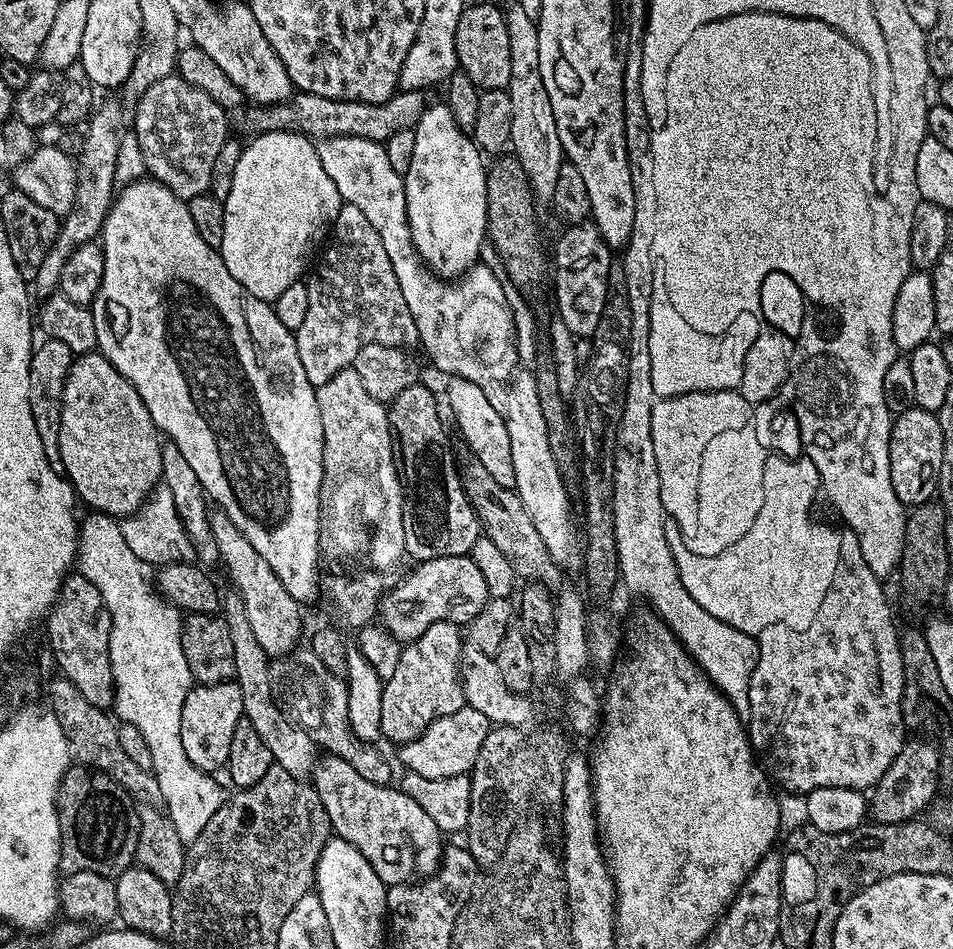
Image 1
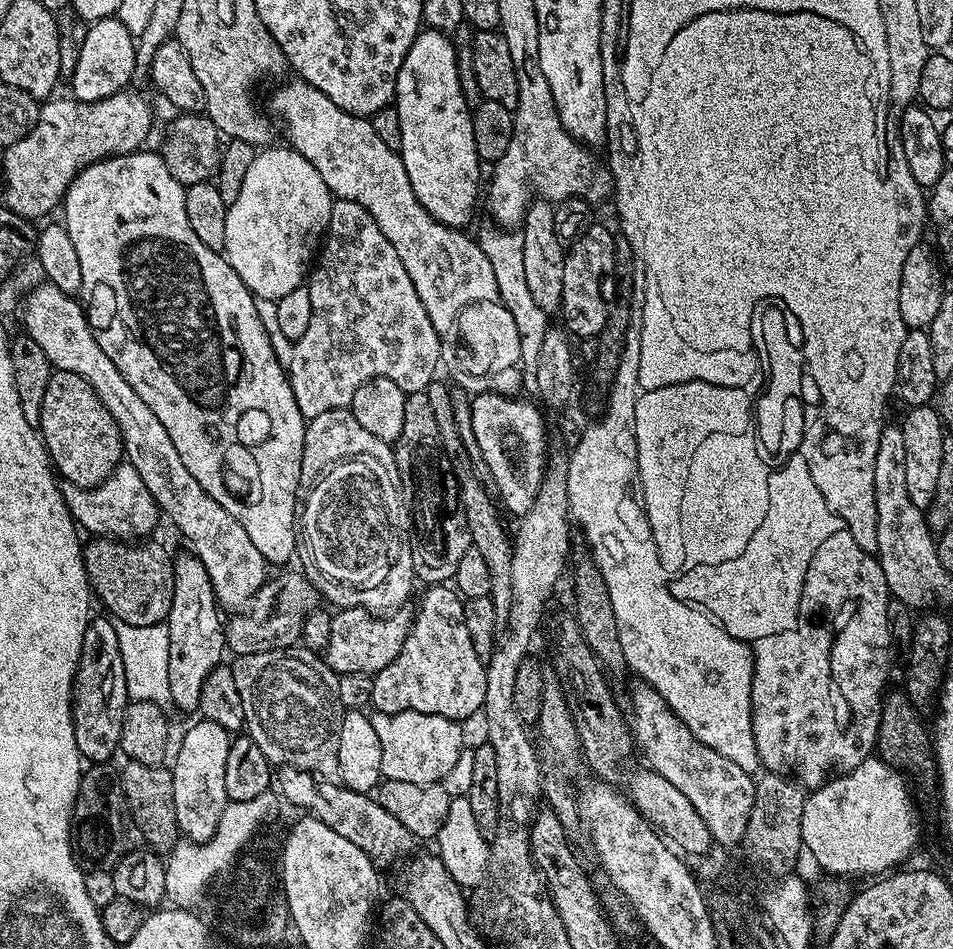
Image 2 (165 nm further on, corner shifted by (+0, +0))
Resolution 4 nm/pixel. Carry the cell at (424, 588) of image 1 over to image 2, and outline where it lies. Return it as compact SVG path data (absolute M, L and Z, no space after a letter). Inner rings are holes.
M340 608L330 622L330 642L323 650L323 657L337 674L363 674L372 676L380 672L402 650L408 637L412 616L404 610L388 615L373 614L366 608Z

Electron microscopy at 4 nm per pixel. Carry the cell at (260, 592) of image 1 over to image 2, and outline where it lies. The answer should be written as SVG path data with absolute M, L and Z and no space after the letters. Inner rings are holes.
M45 282L23 297L23 312L23 331L34 338L38 346L42 346L53 369L86 378L111 413L120 427L120 440L124 444L127 463L138 470L146 489L159 505L159 511L165 517L168 515L173 526L192 543L191 551L206 566L206 574L210 574L217 604L224 610L247 608L252 597L269 579L268 561L258 554L258 546L250 542L250 534L246 534L239 522L222 510L222 506L218 506L218 502L214 502L214 498L210 498L202 486L198 486L198 478L186 470L182 458L178 458L178 450L174 450L174 442L170 442L170 434L166 434L166 426L162 426L154 410L150 410L150 406L138 398L138 394L134 394L134 386L126 382L118 366L114 366L114 362L106 358L102 346L98 346L81 301L58 290L58 286Z

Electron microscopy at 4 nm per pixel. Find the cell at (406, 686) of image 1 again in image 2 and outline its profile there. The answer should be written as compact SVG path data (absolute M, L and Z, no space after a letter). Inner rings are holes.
M433 584L423 589L420 609L414 612L408 637L394 662L372 676L373 694L371 707L378 712L421 712L438 714L457 722L481 711L486 698L486 664L474 654L470 633L464 621L464 600L455 587Z

